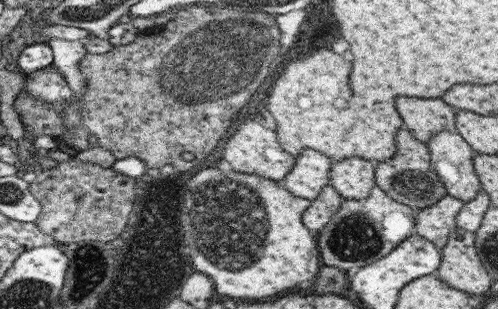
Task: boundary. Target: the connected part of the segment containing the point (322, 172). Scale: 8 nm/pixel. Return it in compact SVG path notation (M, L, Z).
M303 147L292 170L281 183L294 196L313 201L326 185L330 185L331 164L332 159L323 152Z

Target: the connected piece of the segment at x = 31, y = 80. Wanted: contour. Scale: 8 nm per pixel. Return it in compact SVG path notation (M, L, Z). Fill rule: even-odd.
M54 64L27 76L25 89L33 97L38 97L47 103L62 103L67 102L73 96L66 85L65 78Z

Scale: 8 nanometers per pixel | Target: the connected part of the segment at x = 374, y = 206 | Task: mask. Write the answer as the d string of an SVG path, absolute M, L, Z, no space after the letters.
M374 185L370 194L363 199L346 199L344 198L340 208L330 217L326 226L316 235L319 256L323 265L332 266L353 273L364 266L374 264L382 260L395 246L398 246L405 238L415 234L415 213L411 206L402 204L390 195L386 194L378 185Z

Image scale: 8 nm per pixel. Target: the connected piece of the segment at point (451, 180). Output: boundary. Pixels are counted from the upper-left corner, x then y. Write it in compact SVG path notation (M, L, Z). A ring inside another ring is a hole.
M443 131L432 135L426 143L430 151L430 166L444 185L448 195L459 198L462 202L473 199L481 190L481 182L474 170L475 151L457 132Z

